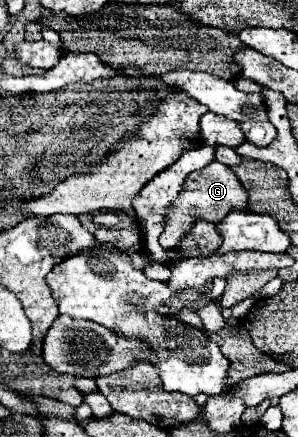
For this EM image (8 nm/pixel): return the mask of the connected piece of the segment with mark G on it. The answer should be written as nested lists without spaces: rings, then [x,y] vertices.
[[[211,162],[207,168],[191,172],[191,176],[187,176],[187,180],[183,182],[183,192],[179,192],[179,200],[175,200],[175,204],[171,204],[171,208],[167,210],[167,226],[165,232],[159,236],[159,244],[165,250],[171,250],[179,244],[179,238],[189,232],[195,220],[217,224],[229,210],[247,210],[247,192],[225,164]]]

